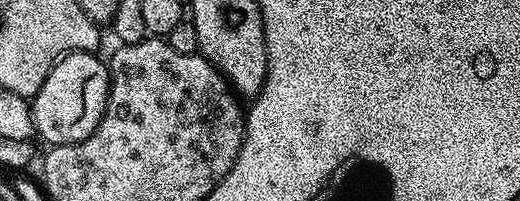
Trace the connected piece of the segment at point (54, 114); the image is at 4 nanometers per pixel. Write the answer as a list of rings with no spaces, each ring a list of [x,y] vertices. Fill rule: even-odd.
[[[67,52],[52,66],[44,86],[29,101],[30,113],[34,119],[34,131],[47,140],[47,145],[75,144],[91,136],[106,109],[106,99],[110,93],[110,70],[105,59],[94,52]]]

